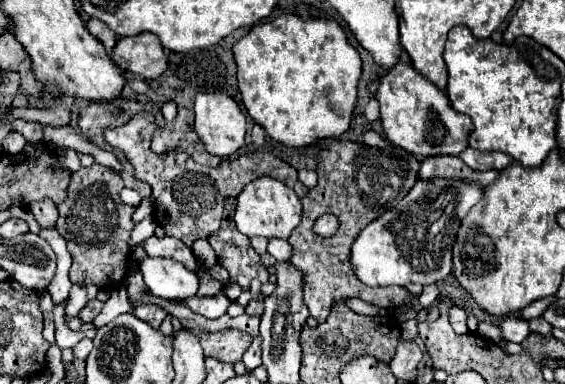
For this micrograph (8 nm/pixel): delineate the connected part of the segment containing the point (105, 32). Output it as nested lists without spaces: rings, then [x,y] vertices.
[[[89,18],[89,22],[87,22],[85,28],[87,28],[87,30],[105,46],[107,54],[111,54],[111,50],[113,50],[113,46],[117,44],[119,36],[115,36],[115,32],[111,32],[101,20],[95,20],[95,18]]]

